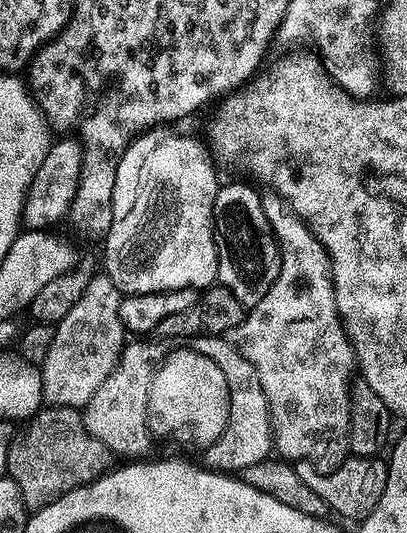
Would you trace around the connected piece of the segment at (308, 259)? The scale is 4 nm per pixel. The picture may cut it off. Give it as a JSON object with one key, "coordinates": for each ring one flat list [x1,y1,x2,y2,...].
{"coordinates":[[262,192,261,202,263,215,267,215,267,223,271,223,277,237,277,246,281,249,281,271,272,278,273,286,271,281,246,312,243,323,233,329,231,341,241,352,243,359,257,368,263,395,267,395,276,452,290,463,312,461,316,464,318,473,330,473,350,456,351,382,357,369,357,355,337,310,337,292,331,276,331,262,323,243,319,243,308,225,289,208,289,204,278,193]]}

